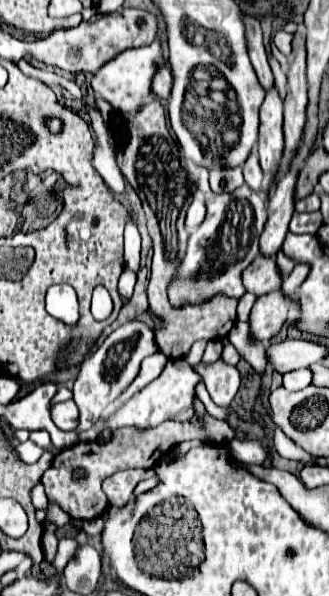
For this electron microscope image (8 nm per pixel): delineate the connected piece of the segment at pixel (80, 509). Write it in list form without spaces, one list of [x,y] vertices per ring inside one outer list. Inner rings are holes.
[[[194,400],[194,408],[198,408],[198,412],[202,412],[202,424],[182,424],[176,420],[166,420],[158,428],[150,428],[146,432],[136,432],[134,428],[118,428],[112,432],[112,438],[106,444],[78,442],[70,448],[60,450],[60,454],[54,456],[50,468],[42,474],[42,486],[46,490],[48,502],[58,504],[70,518],[80,518],[80,520],[100,518],[108,510],[106,496],[98,494],[98,484],[102,484],[102,480],[106,476],[112,476],[114,472],[126,470],[126,468],[152,468],[174,446],[178,446],[180,442],[186,442],[186,440],[226,442],[226,440],[234,438],[234,430],[228,426],[228,422],[210,416],[200,400]],[[74,468],[84,468],[86,480],[74,482],[72,480]]]

